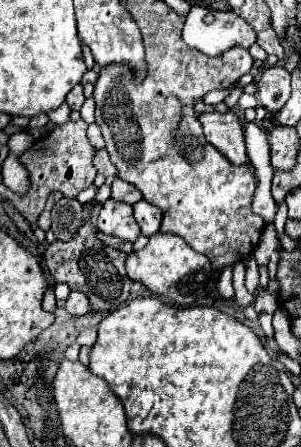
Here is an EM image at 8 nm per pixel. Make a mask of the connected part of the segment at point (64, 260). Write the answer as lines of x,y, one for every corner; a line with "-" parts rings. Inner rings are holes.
91,220
83,222
71,240
53,242
45,250
43,258
45,258
45,264
49,268
51,278
55,282
69,284
71,290
83,292
91,300
91,306
95,312
97,310
115,310
129,300
131,280
127,278
127,272
125,272
127,254
121,250
105,246
97,238
97,228
93,226

